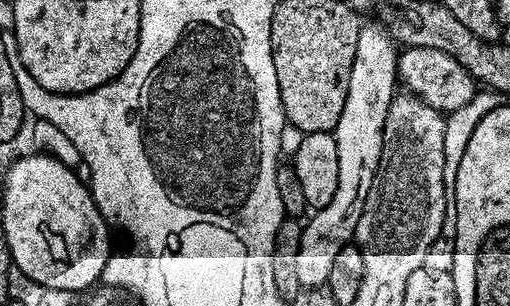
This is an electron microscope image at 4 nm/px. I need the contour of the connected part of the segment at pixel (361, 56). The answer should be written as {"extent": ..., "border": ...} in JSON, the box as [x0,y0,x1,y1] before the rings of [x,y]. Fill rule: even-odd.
{"extent":[296,24,400,290],"border":[[[374,24],[367,28],[366,25],[359,27],[352,78],[348,78],[348,98],[344,98],[344,110],[333,131],[339,155],[339,185],[336,186],[332,200],[317,209],[310,221],[302,224],[296,267],[302,288],[306,290],[325,285],[336,254],[340,254],[340,250],[344,250],[344,246],[354,240],[354,231],[364,214],[364,202],[368,202],[368,190],[372,190],[372,182],[376,178],[384,122],[388,118],[388,106],[396,95],[394,84],[396,88],[399,83],[400,52],[385,27]]]}

